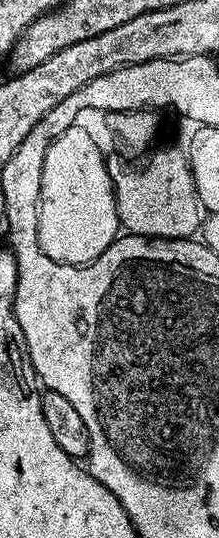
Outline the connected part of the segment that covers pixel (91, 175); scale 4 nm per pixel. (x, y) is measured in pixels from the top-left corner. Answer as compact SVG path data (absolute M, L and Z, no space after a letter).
M71 125L54 138L40 166L36 242L57 265L90 264L112 245L122 229L106 153L82 126Z

